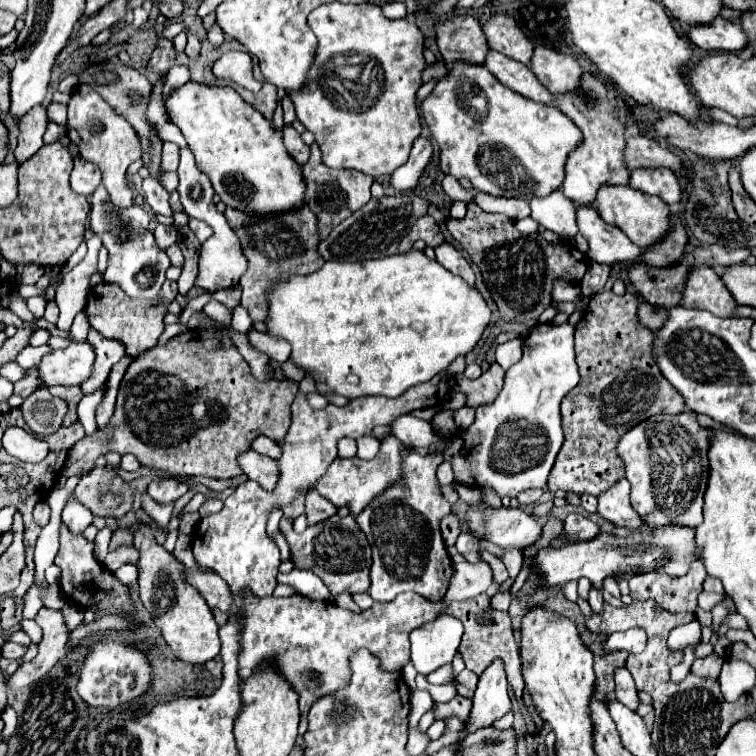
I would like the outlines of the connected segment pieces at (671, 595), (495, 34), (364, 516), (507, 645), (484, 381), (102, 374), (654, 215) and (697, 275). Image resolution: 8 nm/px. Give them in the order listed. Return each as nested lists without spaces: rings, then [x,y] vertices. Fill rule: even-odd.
[[[694,560],[684,576],[664,576],[664,572],[648,572],[630,580],[632,600],[654,600],[664,610],[696,612],[696,598],[702,592],[706,570],[702,560]]]
[[[496,14],[482,28],[486,34],[488,46],[492,50],[502,52],[502,54],[506,54],[518,62],[530,64],[532,42],[524,36],[524,32],[518,28],[518,24],[512,16]]]
[[[440,445],[434,453],[420,456],[416,450],[408,450],[402,456],[402,474],[400,480],[396,480],[396,484],[390,484],[384,492],[380,492],[380,496],[376,496],[358,516],[356,522],[362,528],[362,532],[366,534],[370,546],[372,546],[372,570],[370,570],[370,578],[372,578],[372,586],[368,590],[368,594],[376,600],[376,602],[390,602],[394,600],[400,592],[418,592],[420,596],[438,602],[446,590],[448,590],[448,582],[454,574],[454,562],[450,560],[450,554],[446,550],[446,544],[442,540],[440,534],[440,520],[450,512],[450,504],[448,500],[442,496],[440,492],[440,484],[436,480],[436,468],[442,463],[442,450],[444,445]]]
[[[480,594],[472,600],[464,600],[464,602],[454,602],[450,608],[446,608],[448,614],[452,614],[454,618],[462,620],[464,624],[464,638],[462,638],[462,644],[460,644],[460,652],[462,652],[462,658],[466,662],[466,668],[472,670],[474,674],[480,674],[494,658],[502,658],[504,660],[504,666],[506,666],[506,674],[508,674],[508,684],[512,686],[514,694],[516,694],[516,700],[520,704],[520,712],[526,720],[526,728],[528,728],[528,734],[538,738],[542,728],[538,728],[534,724],[534,720],[530,718],[526,706],[524,706],[524,700],[522,700],[522,692],[524,692],[524,678],[522,678],[522,672],[520,672],[520,656],[518,656],[518,644],[514,640],[514,628],[512,628],[512,620],[510,620],[510,614],[508,612],[494,612],[490,606],[488,606],[488,594]]]
[[[492,362],[490,368],[476,380],[466,380],[462,376],[454,378],[454,390],[460,390],[468,396],[468,406],[480,406],[480,404],[488,404],[496,398],[496,394],[500,392],[504,382],[504,370]]]
[[[90,328],[90,332],[88,332],[88,342],[92,342],[92,346],[94,346],[96,362],[94,362],[92,376],[80,386],[84,394],[102,386],[108,380],[110,368],[124,356],[124,344],[120,344],[116,340],[110,340],[112,344],[108,344],[108,338],[100,336],[100,332],[96,332],[94,328]]]
[[[612,184],[600,186],[600,192],[596,194],[594,200],[594,208],[598,210],[600,218],[604,218],[608,224],[616,224],[640,248],[648,248],[668,232],[670,226],[668,218],[672,214],[668,204],[664,204],[658,196],[648,196],[630,186],[612,186]]]
[[[692,266],[684,282],[680,306],[708,310],[720,318],[730,318],[736,306],[732,294],[720,282],[718,274],[710,266]]]

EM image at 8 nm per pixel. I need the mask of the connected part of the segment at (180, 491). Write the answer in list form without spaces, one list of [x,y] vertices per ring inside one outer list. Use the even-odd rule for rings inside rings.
[[[160,478],[160,480],[152,480],[148,484],[148,494],[158,504],[170,504],[176,498],[184,496],[188,490],[190,490],[188,484],[184,484],[184,482],[176,480],[176,478]]]

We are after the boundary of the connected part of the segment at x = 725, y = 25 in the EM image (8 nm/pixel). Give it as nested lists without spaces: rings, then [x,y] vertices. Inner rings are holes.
[[[718,16],[712,24],[694,24],[688,28],[686,38],[702,50],[726,50],[736,52],[748,46],[748,38],[742,28],[730,20]]]

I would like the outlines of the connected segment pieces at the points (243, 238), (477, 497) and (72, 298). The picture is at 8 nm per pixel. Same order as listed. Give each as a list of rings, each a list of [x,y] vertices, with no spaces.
[[[306,204],[302,206],[300,212],[276,214],[276,216],[244,214],[234,208],[226,208],[224,216],[232,226],[232,230],[238,234],[244,254],[248,258],[248,270],[240,278],[242,306],[248,310],[254,322],[262,322],[266,320],[266,310],[268,310],[264,290],[276,276],[288,278],[290,274],[310,274],[324,264],[324,258],[318,254],[318,244],[320,244],[318,220]]]
[[[456,482],[452,484],[454,488],[456,488],[456,492],[460,494],[460,498],[468,504],[468,506],[478,506],[480,508],[480,504],[484,504],[484,500],[482,500],[482,492],[478,490],[478,488],[470,488],[470,486],[458,486]]]
[[[92,236],[88,242],[88,254],[86,258],[68,272],[62,282],[56,286],[56,304],[60,308],[58,328],[68,330],[72,326],[72,320],[76,312],[80,312],[86,304],[88,290],[90,290],[90,276],[96,270],[98,264],[98,250],[102,246],[102,240],[98,236]]]

